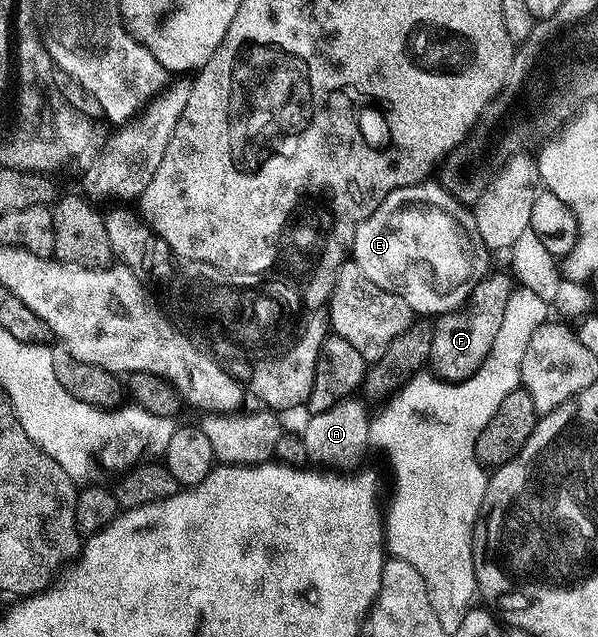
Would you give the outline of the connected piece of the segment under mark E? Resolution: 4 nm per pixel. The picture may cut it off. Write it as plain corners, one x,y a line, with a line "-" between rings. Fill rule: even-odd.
428,185
399,188
358,224
351,243
351,261
363,268
363,276
371,284
379,284
387,292
399,296
417,316
440,316
448,310
459,310
471,292
486,277
485,258
478,239
464,238
461,226
441,206
433,206
437,198
429,194

